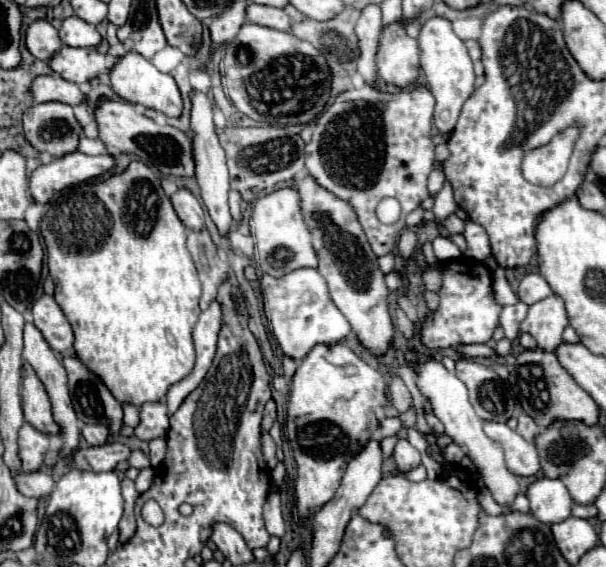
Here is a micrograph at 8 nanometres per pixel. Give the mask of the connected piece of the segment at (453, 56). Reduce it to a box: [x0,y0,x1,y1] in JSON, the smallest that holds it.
[418,18,474,132]

